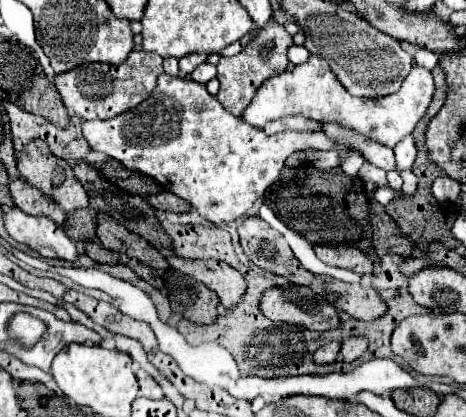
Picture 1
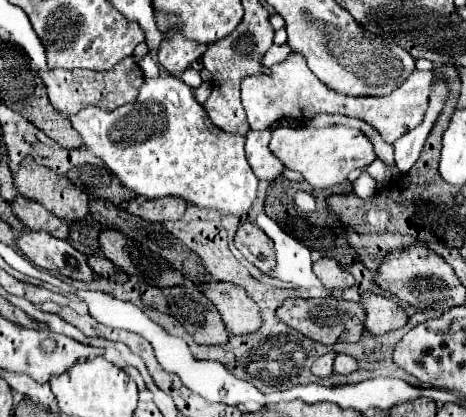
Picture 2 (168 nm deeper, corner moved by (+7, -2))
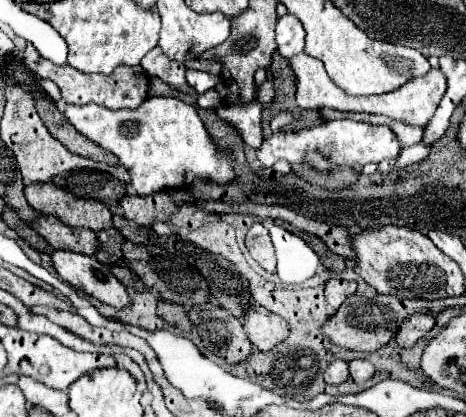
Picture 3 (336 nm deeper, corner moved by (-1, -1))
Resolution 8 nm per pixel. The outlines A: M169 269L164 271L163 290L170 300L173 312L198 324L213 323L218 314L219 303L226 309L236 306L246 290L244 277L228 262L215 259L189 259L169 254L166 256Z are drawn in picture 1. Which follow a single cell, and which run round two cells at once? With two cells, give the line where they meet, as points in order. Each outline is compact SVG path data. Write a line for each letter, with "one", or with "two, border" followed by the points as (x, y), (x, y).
A: two, border (169, 267), (177, 269), (204, 283), (220, 302)

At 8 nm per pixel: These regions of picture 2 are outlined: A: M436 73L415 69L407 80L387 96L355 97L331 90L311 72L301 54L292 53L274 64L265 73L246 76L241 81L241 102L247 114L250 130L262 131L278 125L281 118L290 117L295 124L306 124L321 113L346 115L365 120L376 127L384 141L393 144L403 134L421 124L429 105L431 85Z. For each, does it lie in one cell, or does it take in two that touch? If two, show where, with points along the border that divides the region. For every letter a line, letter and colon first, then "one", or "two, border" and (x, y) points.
A: one

